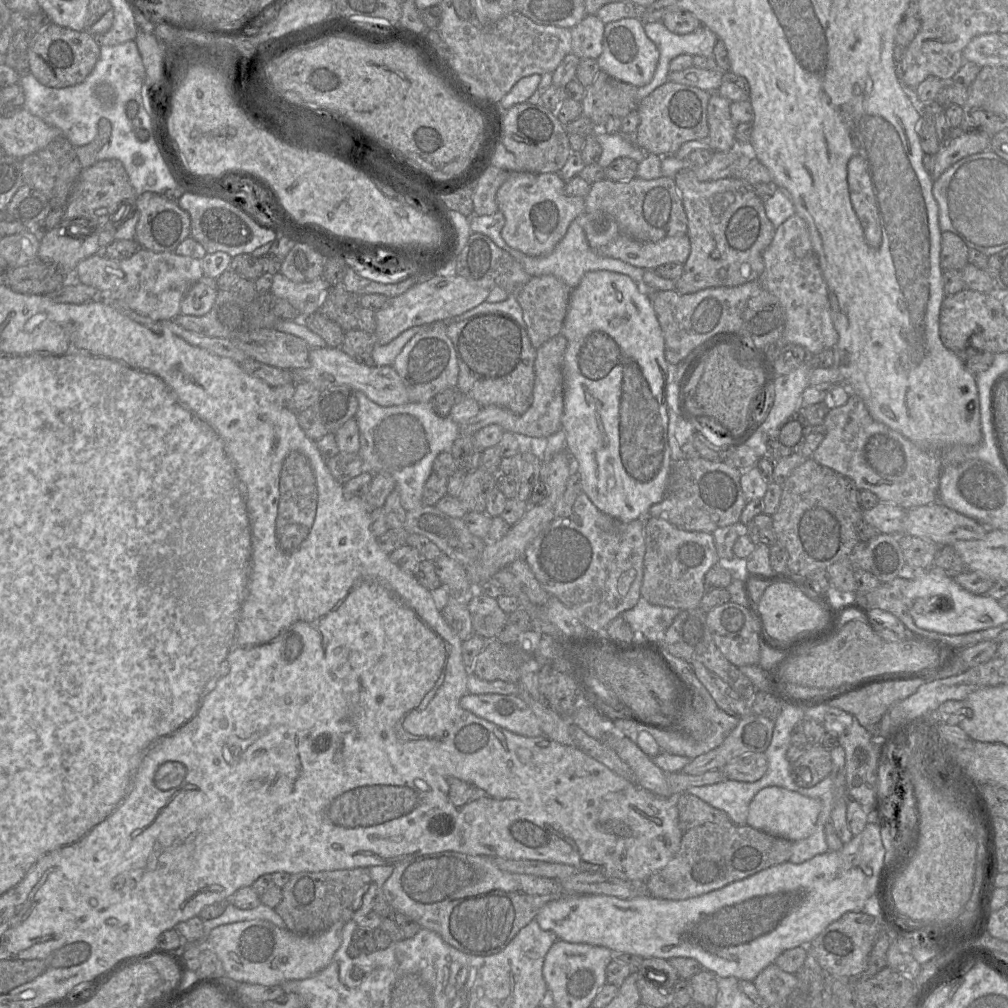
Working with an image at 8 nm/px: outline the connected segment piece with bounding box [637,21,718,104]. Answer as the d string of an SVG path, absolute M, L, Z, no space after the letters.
M661 21L646 22L643 27L646 35L658 48L660 57L652 80L638 87L638 104L657 87L668 81L669 65L672 59L681 54L714 57L713 49L718 41L717 35L703 25L683 35L669 31Z

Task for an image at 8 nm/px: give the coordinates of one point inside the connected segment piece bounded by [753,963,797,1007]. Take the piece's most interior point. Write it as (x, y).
(773, 984)

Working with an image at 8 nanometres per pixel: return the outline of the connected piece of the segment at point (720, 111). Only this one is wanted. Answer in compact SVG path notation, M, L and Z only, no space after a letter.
M711 93L707 106L708 145L712 152L729 152L738 148L736 125L730 114L731 102L718 93Z

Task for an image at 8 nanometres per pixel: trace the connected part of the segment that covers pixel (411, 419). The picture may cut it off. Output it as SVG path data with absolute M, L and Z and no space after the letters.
M356 391L358 411L355 415L359 428L359 455L363 472L388 473L396 483L405 511L422 505L424 484L433 472L435 458L451 447L460 435L460 425L450 417L438 416L431 402L408 402L404 405L383 407L371 401L363 392Z

